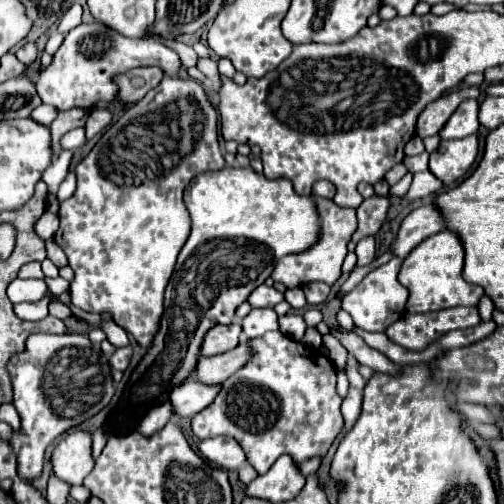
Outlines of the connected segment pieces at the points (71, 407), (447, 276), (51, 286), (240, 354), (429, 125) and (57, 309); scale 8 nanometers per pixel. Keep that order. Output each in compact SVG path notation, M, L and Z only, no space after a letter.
M34 333L26 341L22 353L10 357L6 371L10 373L14 407L20 415L20 429L12 433L10 447L16 453L18 475L32 483L42 475L44 451L70 427L94 417L108 405L114 395L114 383L106 355L80 333Z
M440 231L436 235L430 235L430 239L424 239L402 261L398 273L398 281L410 291L408 313L426 313L426 311L438 311L456 305L466 305L466 307L478 305L478 299L482 297L484 289L464 281L462 267L464 267L464 249L456 233Z
M58 276L56 278L49 278L45 277L43 279L48 287L49 292L53 295L59 295L64 291L69 290L70 283L69 281L65 280L64 278Z
M242 339L240 345L228 353L214 357L198 357L198 365L190 377L202 381L204 385L222 385L232 373L236 373L248 361L248 357L250 349L246 345L246 339Z
M462 87L462 89L456 89L452 93L446 93L442 97L438 97L438 101L432 101L432 105L428 105L418 115L416 135L422 137L422 139L430 137L430 135L436 135L462 101L477 99L478 95L480 95L478 87Z
M51 302L48 309L50 315L55 316L61 320L64 320L72 315L70 308L60 302Z

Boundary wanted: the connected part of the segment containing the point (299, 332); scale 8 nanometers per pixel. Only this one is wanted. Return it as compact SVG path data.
M298 313L284 315L284 317L280 317L280 331L298 341L298 339L302 339L302 335L304 335L304 331L306 331L306 321L304 321L304 317L298 315Z

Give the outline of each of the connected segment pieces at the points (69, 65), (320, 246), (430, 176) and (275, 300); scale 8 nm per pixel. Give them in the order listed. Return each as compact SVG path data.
M96 21L80 23L66 35L64 43L54 53L52 63L48 67L40 67L36 79L38 97L42 99L42 103L54 105L58 111L68 111L74 107L90 109L98 101L112 103L118 95L118 85L114 83L114 75L144 65L162 67L166 69L168 75L176 77L180 69L180 57L172 49L164 47L160 41L130 39L120 33L114 33L114 29Z
M314 197L314 201L318 207L318 215L320 215L318 241L302 253L294 253L294 255L286 255L286 257L278 259L278 263L272 271L272 279L284 283L286 287L302 287L302 285L314 283L314 281L334 285L342 275L342 263L344 263L346 253L348 253L346 243L352 237L352 233L356 231L356 211L354 209L342 209L334 201L322 199L322 197Z
M422 171L414 173L414 181L410 185L410 189L406 191L406 195L402 199L412 201L412 199L420 199L420 197L428 197L432 193L438 193L444 185L442 182L434 177L434 173L430 171Z
M260 285L260 287L256 287L256 289L250 293L248 301L250 301L252 307L276 307L278 303L284 301L284 295L282 295L278 289L274 289L274 287Z

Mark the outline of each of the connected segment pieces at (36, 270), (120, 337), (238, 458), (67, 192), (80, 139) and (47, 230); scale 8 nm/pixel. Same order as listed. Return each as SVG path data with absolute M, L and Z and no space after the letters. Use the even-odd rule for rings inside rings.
M32 261L32 263L26 263L26 265L20 269L18 277L20 277L20 279L30 279L30 277L38 277L38 279L42 279L44 273L42 273L42 269L40 269L40 263Z
M102 321L102 325L100 325L100 327L106 331L108 341L110 341L110 343L114 343L116 347L124 347L124 345L128 345L126 333L124 333L120 327L116 327L112 321Z
M214 437L214 439L204 439L198 443L198 451L202 453L204 459L208 459L212 465L232 471L240 469L246 461L242 447L230 439L230 437Z
M70 171L68 175L66 175L66 179L60 183L60 187L58 187L58 199L68 199L68 197L72 197L74 195L74 191L76 191L76 177L74 177L74 173Z
M82 127L72 129L72 131L68 131L68 133L62 137L62 149L68 149L68 151L78 149L78 147L82 147L84 143L86 143L86 133L84 133Z
M48 211L34 225L34 231L38 231L38 237L42 237L42 239L52 239L56 229L58 229L58 215L48 213Z

